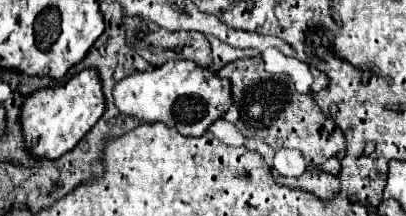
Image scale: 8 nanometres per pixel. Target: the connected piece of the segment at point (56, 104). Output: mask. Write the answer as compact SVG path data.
M84 70L54 90L38 90L34 96L28 96L20 108L24 146L36 158L60 158L80 142L80 138L96 124L102 112L104 94L100 90L96 70Z

